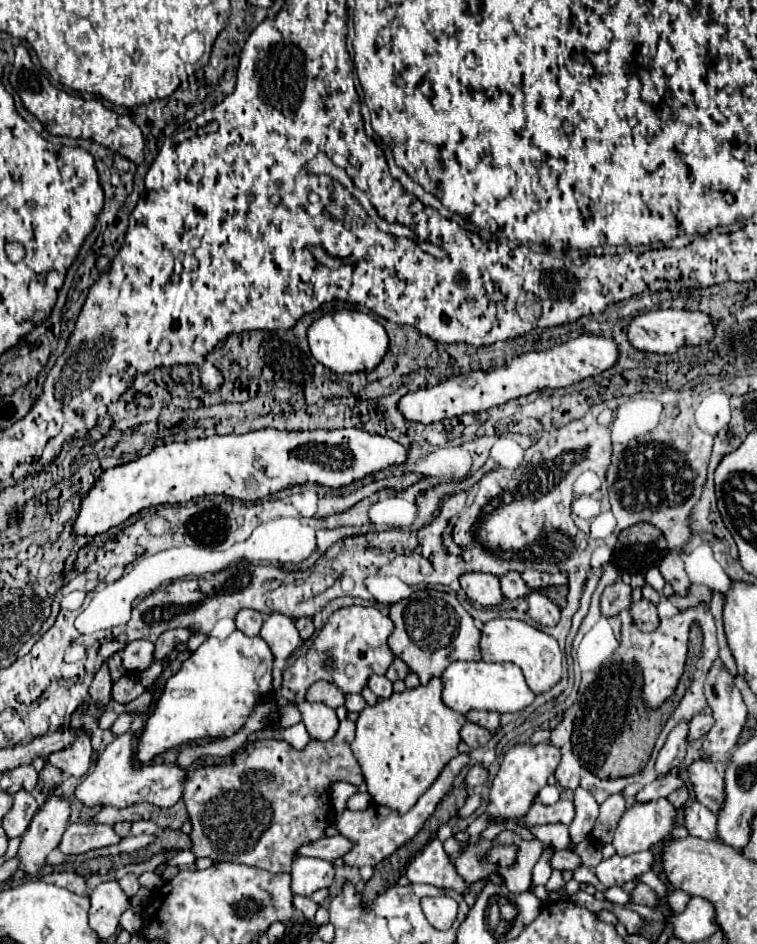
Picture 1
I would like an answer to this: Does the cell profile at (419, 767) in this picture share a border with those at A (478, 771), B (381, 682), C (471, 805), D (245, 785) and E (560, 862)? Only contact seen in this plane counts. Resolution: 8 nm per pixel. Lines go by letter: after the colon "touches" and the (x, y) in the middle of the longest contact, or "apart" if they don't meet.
A: apart
B: touches (385, 697)
C: apart
D: touches (354, 754)
E: apart

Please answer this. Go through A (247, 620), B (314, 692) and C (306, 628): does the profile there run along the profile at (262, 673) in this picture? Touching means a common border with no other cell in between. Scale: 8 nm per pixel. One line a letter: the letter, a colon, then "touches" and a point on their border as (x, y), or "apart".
A: touches (246, 634)
B: apart
C: apart

